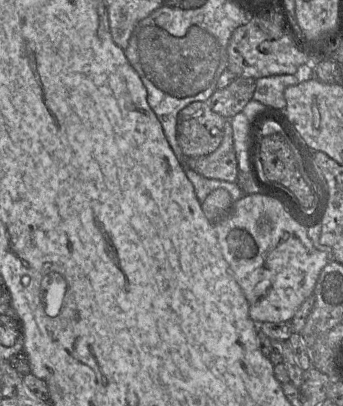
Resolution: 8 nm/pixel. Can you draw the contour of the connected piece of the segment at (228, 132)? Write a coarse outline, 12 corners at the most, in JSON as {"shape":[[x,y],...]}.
{"shape":[[230,120],[220,146],[186,159],[204,178],[236,183],[237,160]]}

